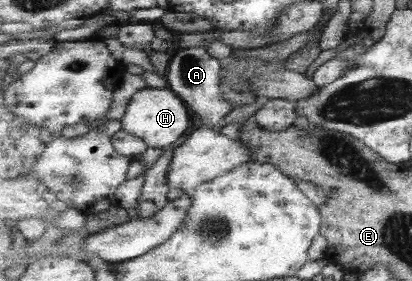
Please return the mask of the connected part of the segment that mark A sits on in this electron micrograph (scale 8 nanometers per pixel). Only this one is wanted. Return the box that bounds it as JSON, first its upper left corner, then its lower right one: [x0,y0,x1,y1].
[166,46,233,127]

